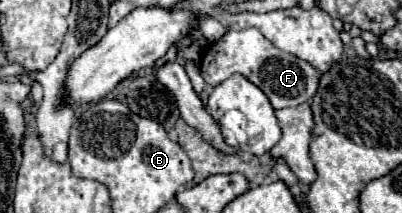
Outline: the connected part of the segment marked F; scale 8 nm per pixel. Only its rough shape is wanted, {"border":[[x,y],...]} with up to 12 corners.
{"border":[[258,28],[208,44],[200,74],[246,76],[274,108],[310,102],[320,72]]}

